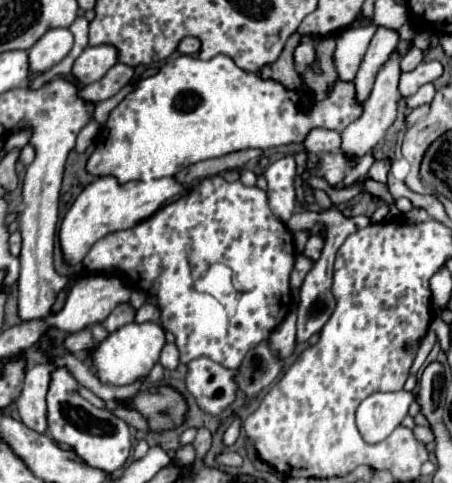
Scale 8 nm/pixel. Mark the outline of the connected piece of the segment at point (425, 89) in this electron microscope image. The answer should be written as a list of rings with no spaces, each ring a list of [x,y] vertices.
[[[427,83],[427,85],[423,85],[413,97],[409,97],[409,99],[405,99],[405,103],[407,103],[407,107],[419,107],[419,105],[425,105],[425,103],[431,103],[431,99],[433,99],[433,95],[435,95],[435,87],[431,85],[431,83]]]

